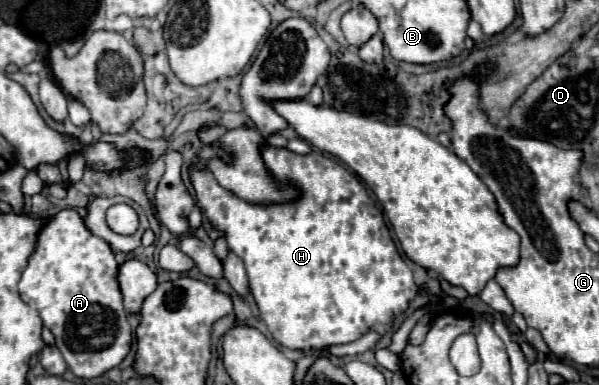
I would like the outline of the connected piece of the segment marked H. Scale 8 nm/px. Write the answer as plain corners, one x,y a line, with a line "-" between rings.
266,146
262,148
262,158
274,178
290,182
302,190
298,202
276,206
244,202
224,190
204,168
192,172
192,184
208,220
224,232
228,248
242,258
260,318
274,340
290,350
324,348
354,342
376,322
392,324
394,316
400,316
408,308
408,302
416,296
418,288
412,280
412,270
402,260
388,226
384,224
382,210
370,200
366,188
348,168
318,150
300,156
286,148

